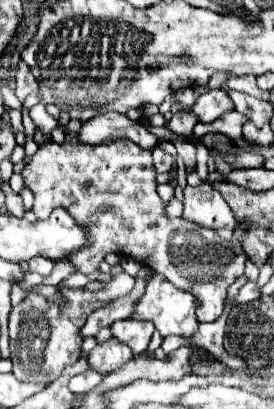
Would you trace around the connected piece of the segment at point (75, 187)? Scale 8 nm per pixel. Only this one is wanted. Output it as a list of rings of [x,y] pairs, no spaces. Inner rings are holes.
[[[69,133],[63,145],[49,141],[39,147],[25,165],[23,179],[35,195],[33,211],[37,219],[49,217],[55,207],[63,207],[89,235],[91,245],[63,257],[71,261],[79,273],[87,275],[99,269],[107,253],[125,255],[161,273],[177,289],[193,293],[193,297],[197,297],[197,319],[201,323],[213,323],[221,317],[227,287],[235,283],[245,269],[247,255],[241,249],[241,237],[245,237],[249,221],[237,221],[233,237],[221,241],[213,231],[205,231],[197,225],[189,227],[187,223],[179,223],[179,217],[169,217],[157,193],[159,183],[151,151],[127,139],[107,141],[105,145],[85,145],[77,133]],[[195,231],[199,239],[193,239]]]

